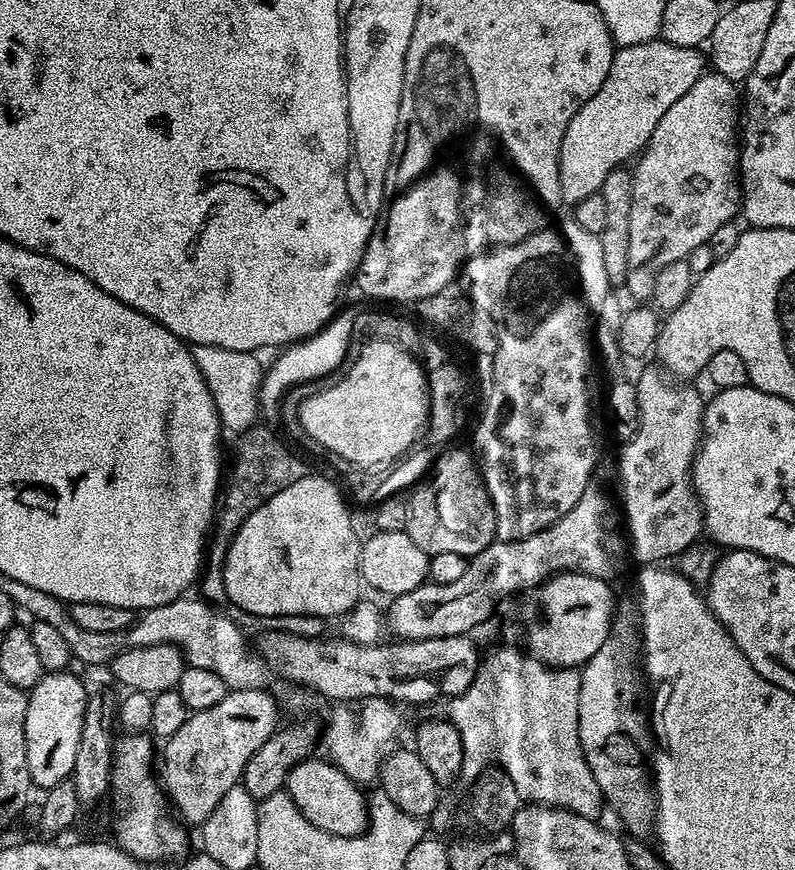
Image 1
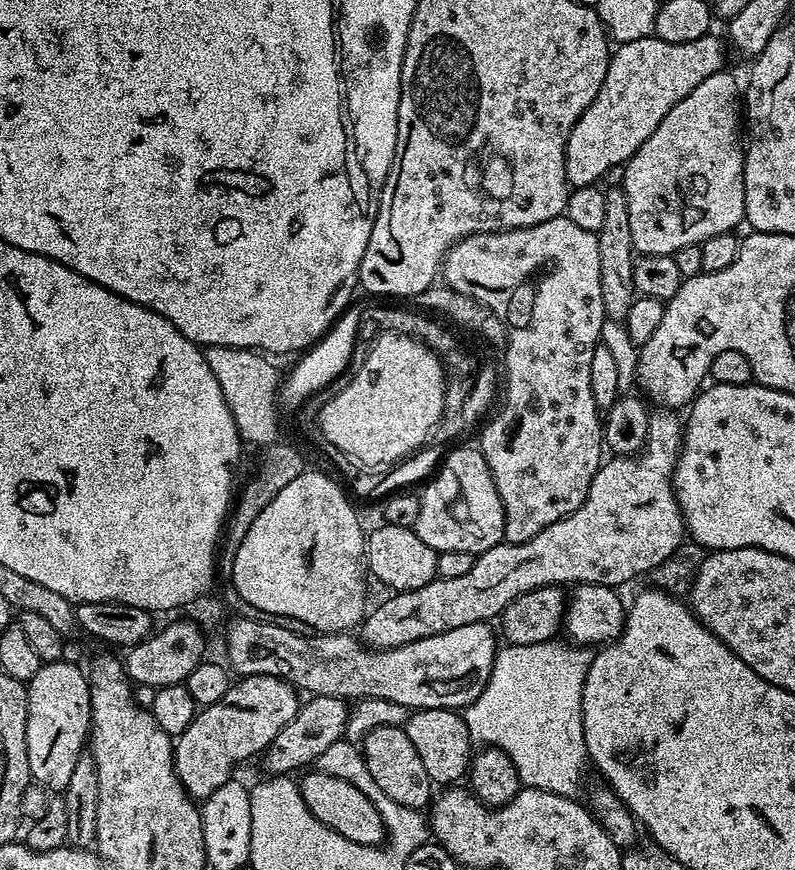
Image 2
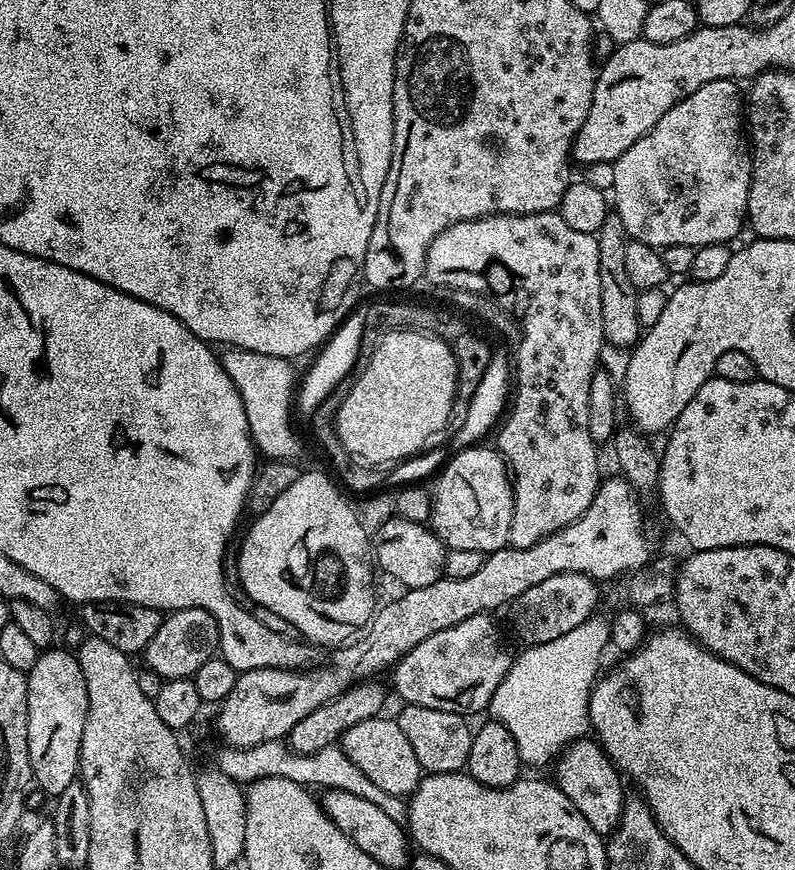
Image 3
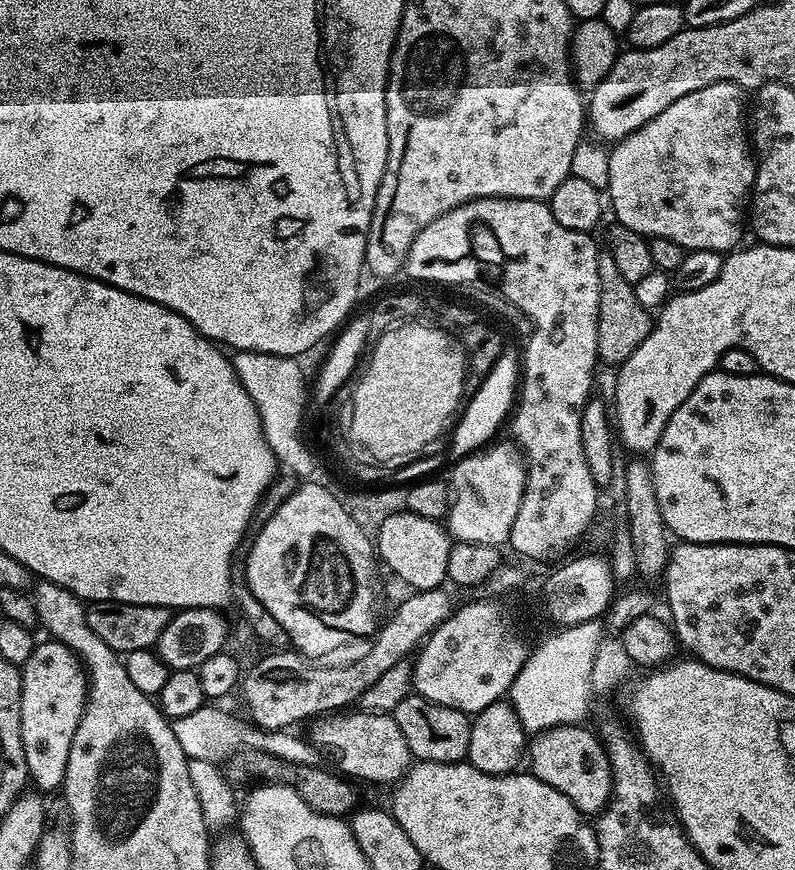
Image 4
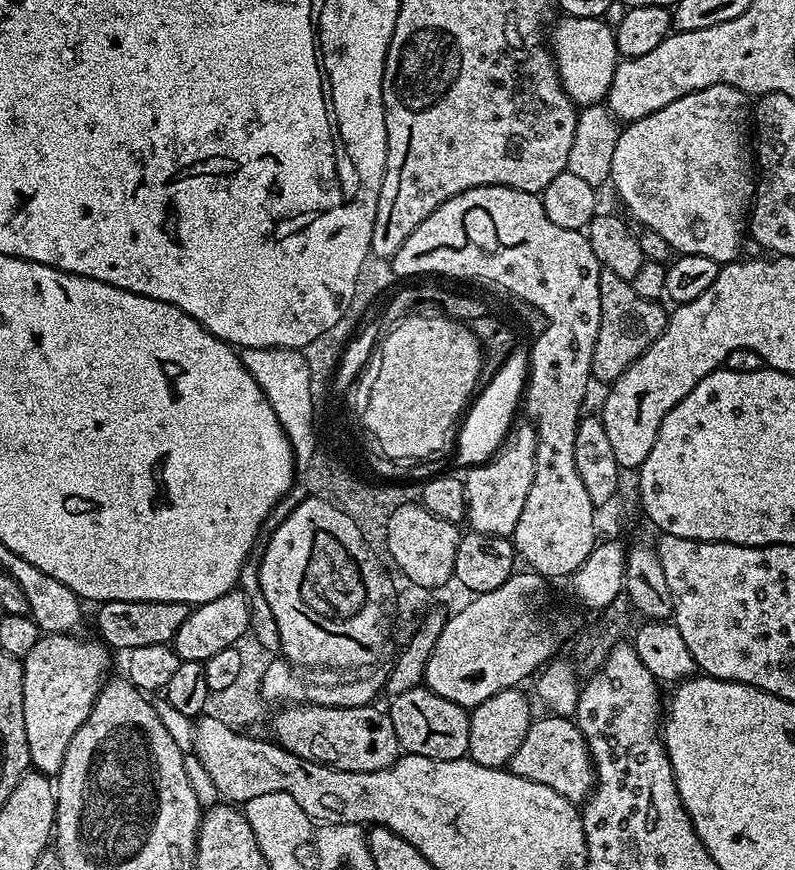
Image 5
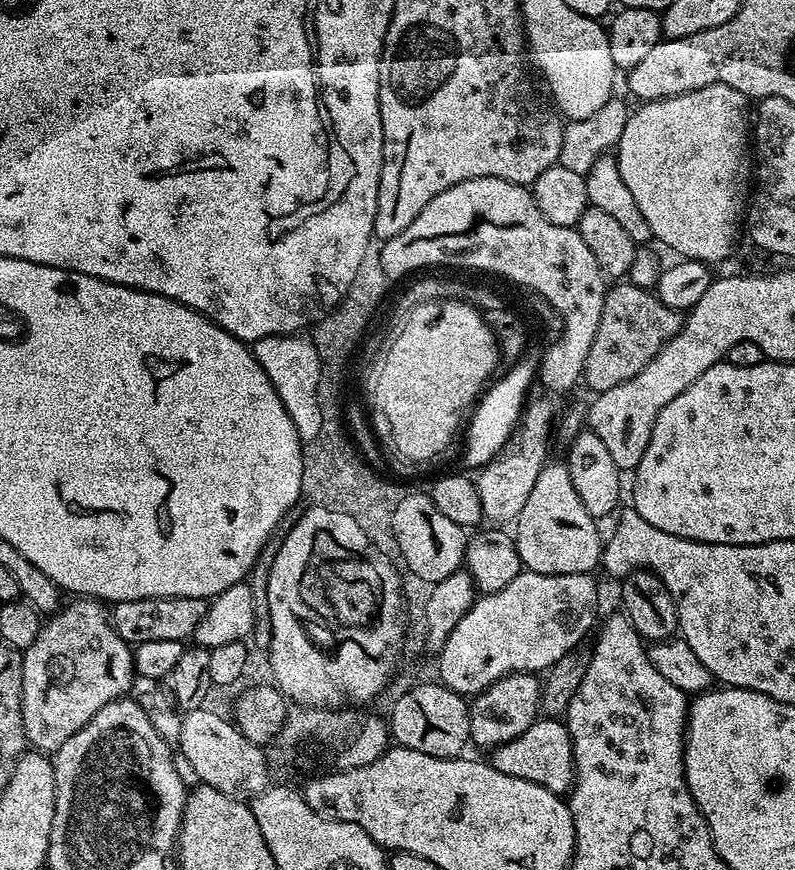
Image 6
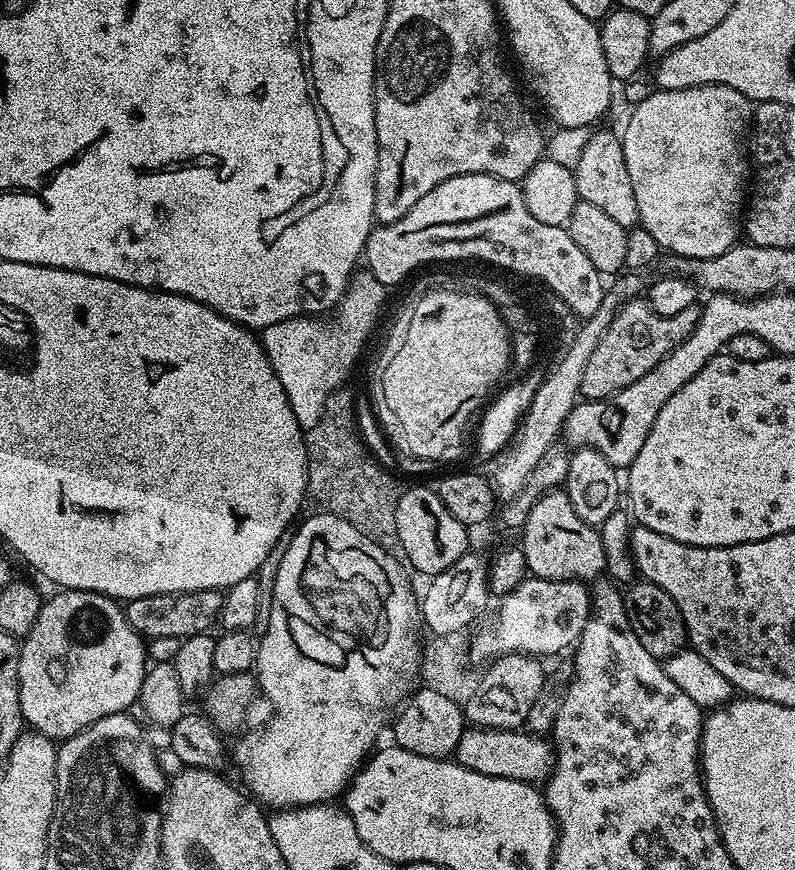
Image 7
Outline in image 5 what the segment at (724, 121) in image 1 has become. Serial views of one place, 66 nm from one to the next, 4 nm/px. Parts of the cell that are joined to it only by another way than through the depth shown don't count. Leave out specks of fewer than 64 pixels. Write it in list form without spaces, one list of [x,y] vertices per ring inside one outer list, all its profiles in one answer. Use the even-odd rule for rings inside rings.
[[[725,84],[706,86],[702,90],[686,94],[682,98],[678,98],[674,102],[662,106],[662,110],[651,112],[642,118],[625,123],[620,128],[620,137],[614,148],[610,177],[611,186],[616,187],[616,192],[620,195],[621,202],[628,207],[629,214],[627,213],[627,215],[633,221],[636,219],[637,225],[654,230],[654,234],[662,234],[662,238],[666,238],[666,242],[670,242],[670,246],[677,253],[686,256],[714,258],[722,266],[731,264],[733,260],[741,255],[740,235],[743,232],[745,235],[746,232],[746,217],[749,215],[750,205],[754,199],[756,181],[757,177],[754,175],[754,152],[750,147],[750,100],[740,89],[731,88]]]

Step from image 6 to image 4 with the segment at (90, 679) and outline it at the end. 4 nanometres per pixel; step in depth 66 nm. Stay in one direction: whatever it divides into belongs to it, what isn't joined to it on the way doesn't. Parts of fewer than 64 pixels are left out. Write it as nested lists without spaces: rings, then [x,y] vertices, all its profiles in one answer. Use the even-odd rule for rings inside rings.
[[[55,638],[37,643],[34,654],[20,673],[22,682],[22,750],[26,750],[26,766],[31,783],[49,794],[64,783],[64,771],[70,754],[70,742],[80,725],[88,702],[86,669],[76,653]]]

